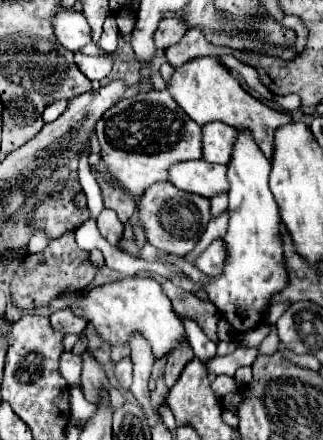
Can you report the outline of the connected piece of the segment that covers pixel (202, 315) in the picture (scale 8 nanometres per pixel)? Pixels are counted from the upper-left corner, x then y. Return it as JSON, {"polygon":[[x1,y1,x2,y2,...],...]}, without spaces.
{"polygon":[[163,282,163,292,169,296,169,300,173,302,173,310,183,316,183,318,191,318,199,324,199,328,203,330,203,334,213,340,215,344,219,342,217,338,217,322,219,322,219,314,217,308,209,302,199,300,197,296,183,292,181,288,173,286,171,282]]}

